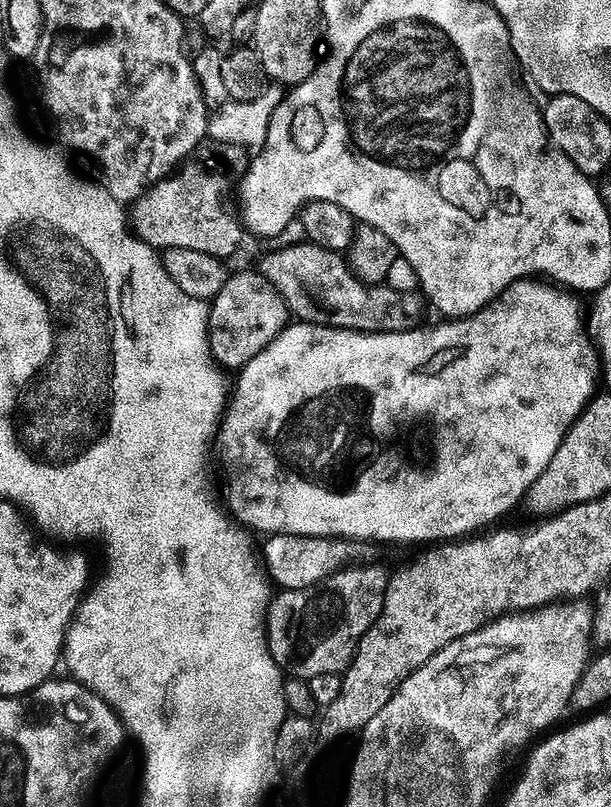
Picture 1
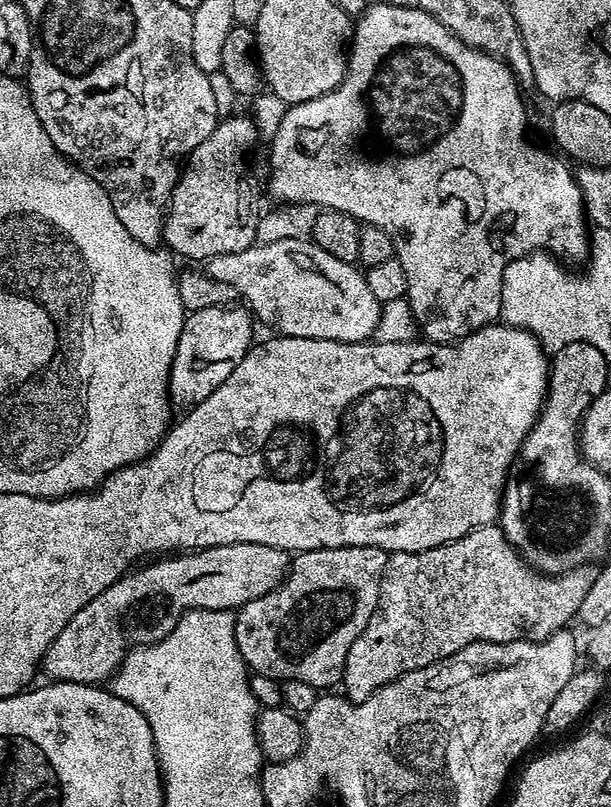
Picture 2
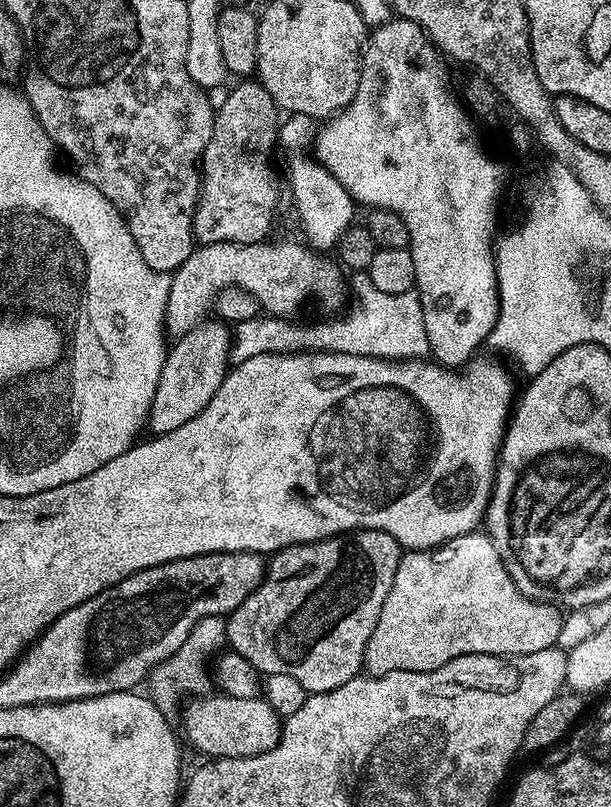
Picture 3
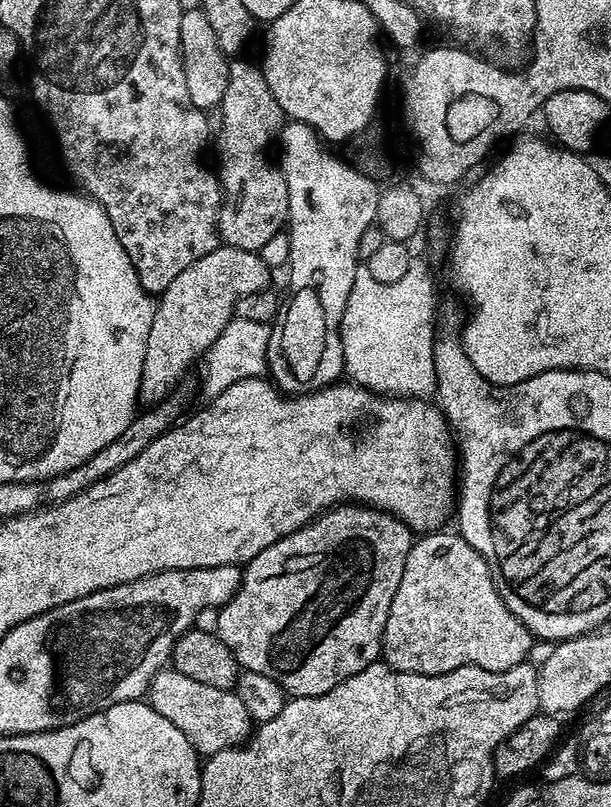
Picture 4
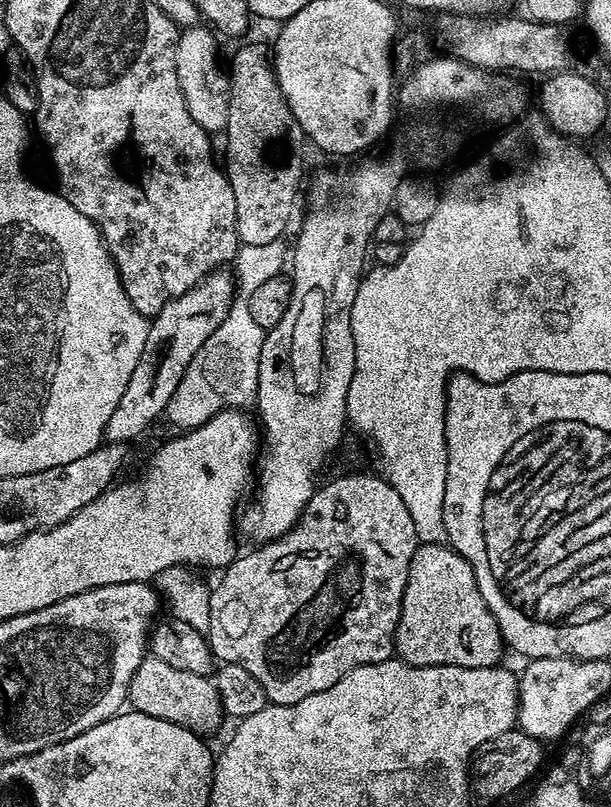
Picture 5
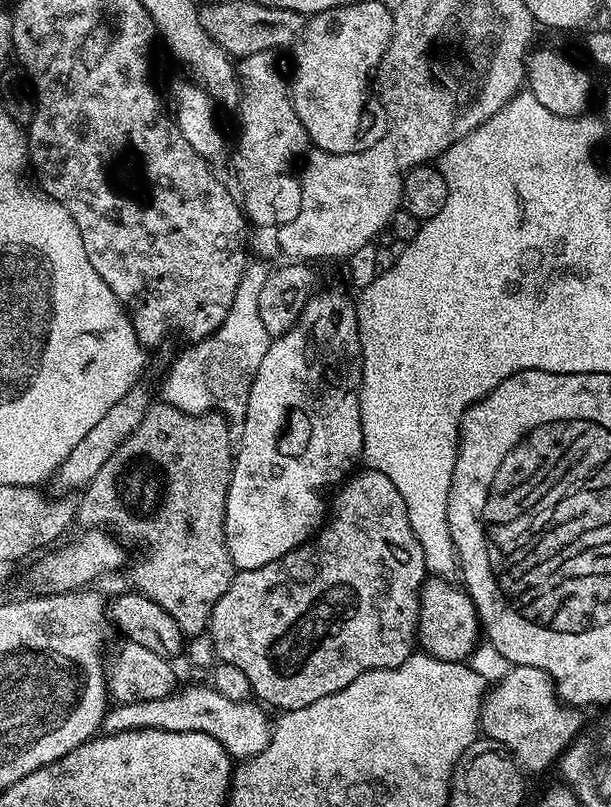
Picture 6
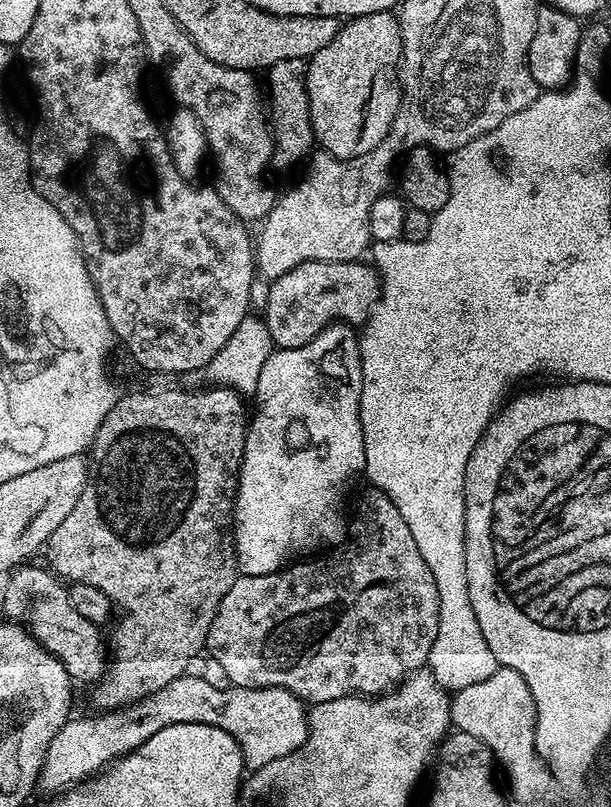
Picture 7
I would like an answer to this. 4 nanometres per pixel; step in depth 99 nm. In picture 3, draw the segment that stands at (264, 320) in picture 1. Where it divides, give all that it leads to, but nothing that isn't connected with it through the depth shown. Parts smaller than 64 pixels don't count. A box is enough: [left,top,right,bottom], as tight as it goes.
[146,319,232,436]

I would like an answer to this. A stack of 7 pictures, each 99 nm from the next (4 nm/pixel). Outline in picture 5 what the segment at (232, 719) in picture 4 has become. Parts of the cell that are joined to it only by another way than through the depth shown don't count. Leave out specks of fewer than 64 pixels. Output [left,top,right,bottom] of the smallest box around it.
[128,656,224,734]

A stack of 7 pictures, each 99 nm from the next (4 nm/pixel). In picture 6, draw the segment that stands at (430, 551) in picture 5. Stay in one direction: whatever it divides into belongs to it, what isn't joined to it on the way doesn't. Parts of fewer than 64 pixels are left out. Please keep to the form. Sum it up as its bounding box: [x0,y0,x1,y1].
[416,578,482,661]

